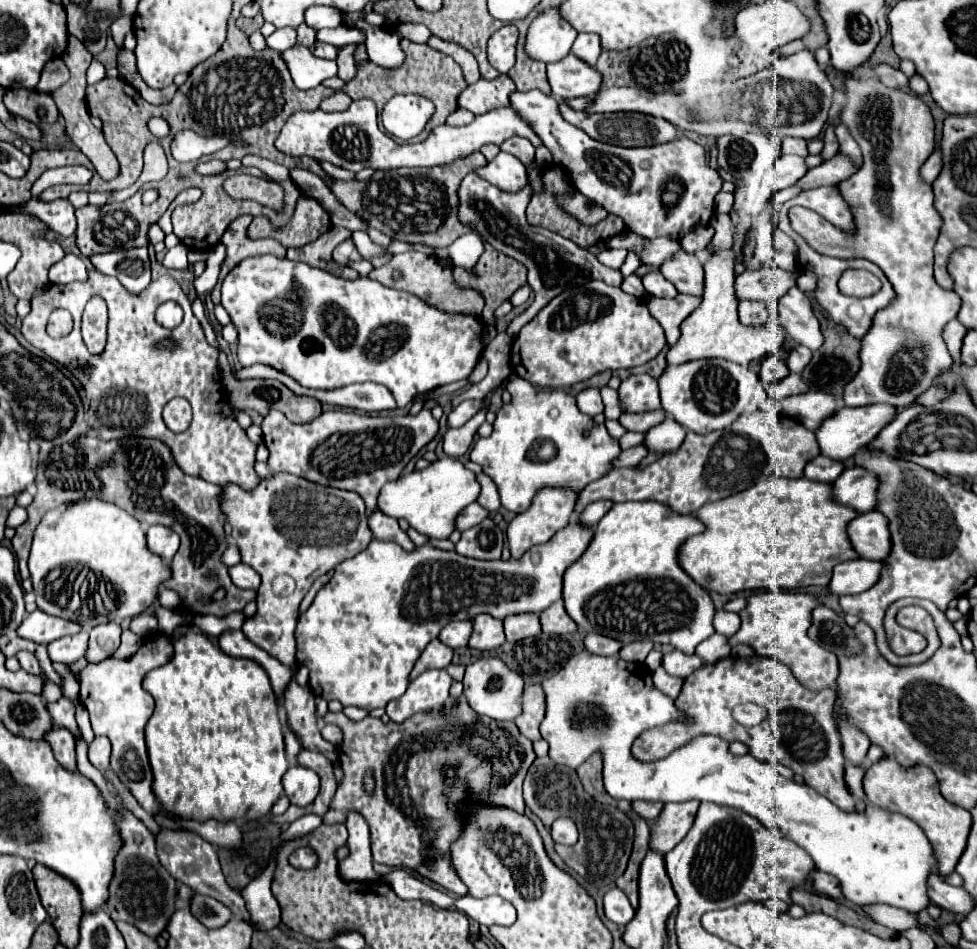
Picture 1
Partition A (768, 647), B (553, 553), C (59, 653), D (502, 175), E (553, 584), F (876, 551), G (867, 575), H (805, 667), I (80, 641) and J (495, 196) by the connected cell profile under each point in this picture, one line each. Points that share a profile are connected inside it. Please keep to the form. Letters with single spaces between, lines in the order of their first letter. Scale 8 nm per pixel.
A H
B E
C I
D
F
G
J

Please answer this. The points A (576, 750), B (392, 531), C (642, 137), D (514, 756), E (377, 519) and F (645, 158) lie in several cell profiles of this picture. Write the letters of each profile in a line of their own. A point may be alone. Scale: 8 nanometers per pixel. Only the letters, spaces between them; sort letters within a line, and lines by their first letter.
A
B E
C
D
F

